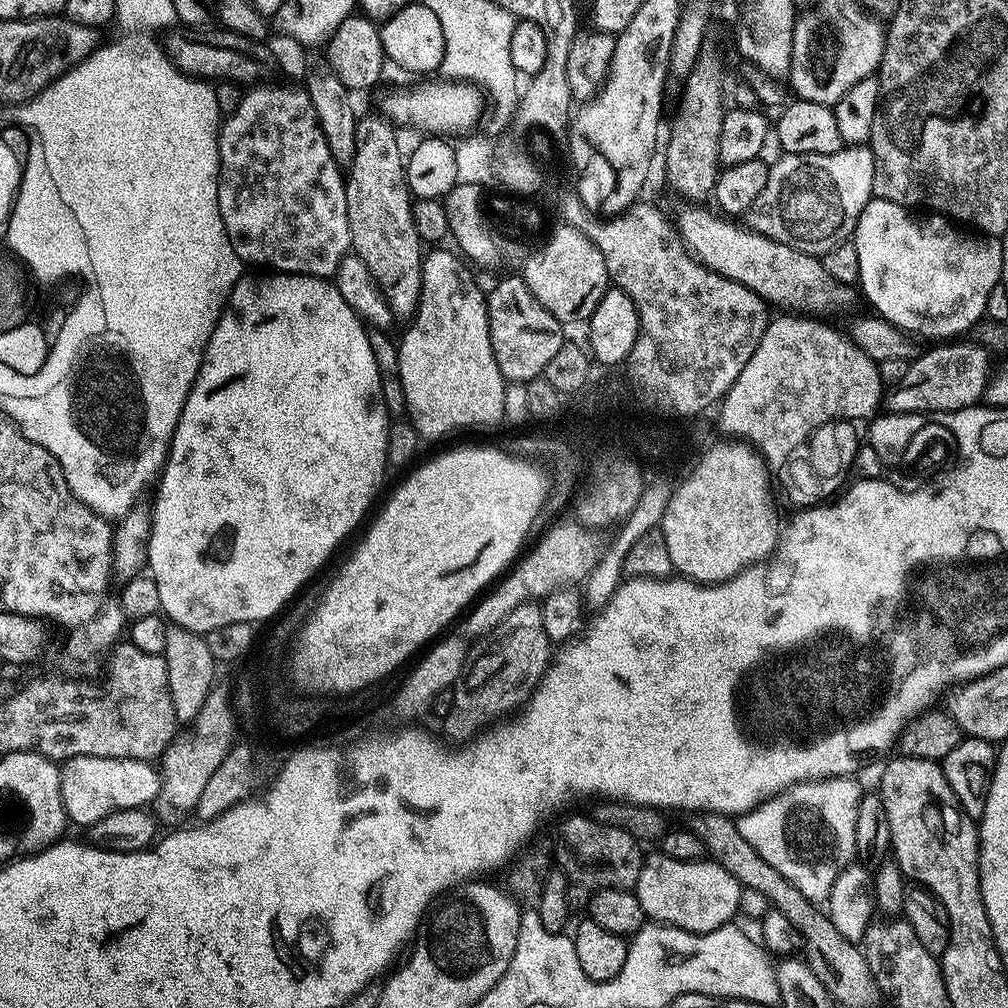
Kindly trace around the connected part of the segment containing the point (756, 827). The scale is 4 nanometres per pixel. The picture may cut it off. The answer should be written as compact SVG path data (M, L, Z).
M828 776L824 780L808 780L805 784L793 784L785 792L779 792L769 800L750 809L749 812L735 817L738 830L778 874L799 890L803 896L813 902L827 901L830 890L834 886L834 878L840 871L853 863L857 855L856 823L858 822L858 802L862 795L862 787L852 776Z

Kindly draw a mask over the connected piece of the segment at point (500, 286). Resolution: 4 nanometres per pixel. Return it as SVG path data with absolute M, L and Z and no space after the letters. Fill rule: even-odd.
M523 275L508 276L493 286L487 293L488 325L490 326L490 346L494 350L494 362L498 362L498 370L505 381L514 384L527 384L544 375L546 365L554 359L554 353L564 345L565 329L530 294L530 286L526 286Z

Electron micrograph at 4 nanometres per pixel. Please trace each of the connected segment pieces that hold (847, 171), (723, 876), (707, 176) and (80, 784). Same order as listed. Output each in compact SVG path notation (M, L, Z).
M845 146L834 154L784 154L768 169L766 186L754 198L754 206L746 214L747 227L774 242L782 242L794 250L820 258L834 246L845 243L853 235L859 215L873 198L874 154L868 146Z
M663 854L649 855L634 889L645 917L687 932L718 930L740 912L742 889L734 874L711 858L675 860Z
M695 72L689 73L686 79L688 80L682 94L680 108L672 122L670 140L667 146L664 146L667 183L671 187L676 187L688 199L685 201L704 202L707 196L709 199L713 195L716 180L722 171L720 165L720 142L726 108L725 105L716 102L716 92L708 92L708 88L702 84L702 80Z
M75 756L59 765L64 815L76 824L91 826L118 810L147 809L160 792L161 773L155 763L130 758Z

